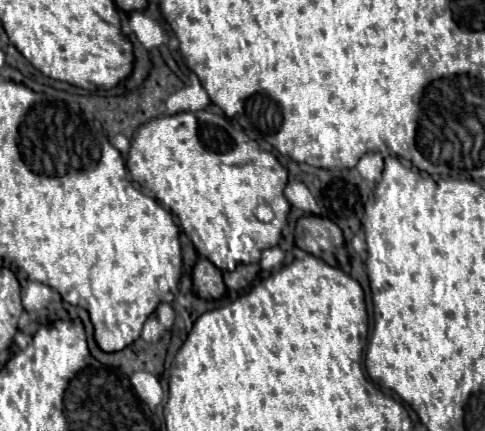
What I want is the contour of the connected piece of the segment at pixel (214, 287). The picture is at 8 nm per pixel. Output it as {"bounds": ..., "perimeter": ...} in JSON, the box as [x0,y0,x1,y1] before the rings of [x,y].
{"bounds":[192,258,226,300],"perimeter":[[[200,258],[196,262],[192,272],[192,284],[194,292],[204,300],[218,300],[226,292],[222,272],[206,258]]]}

